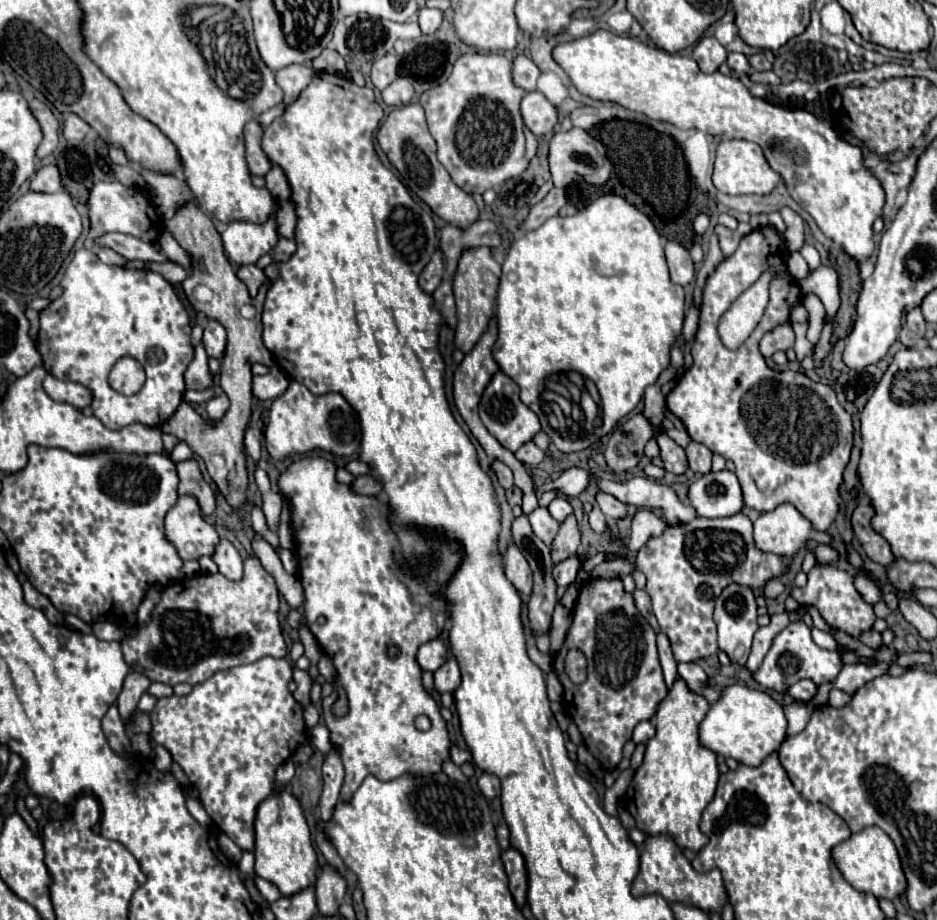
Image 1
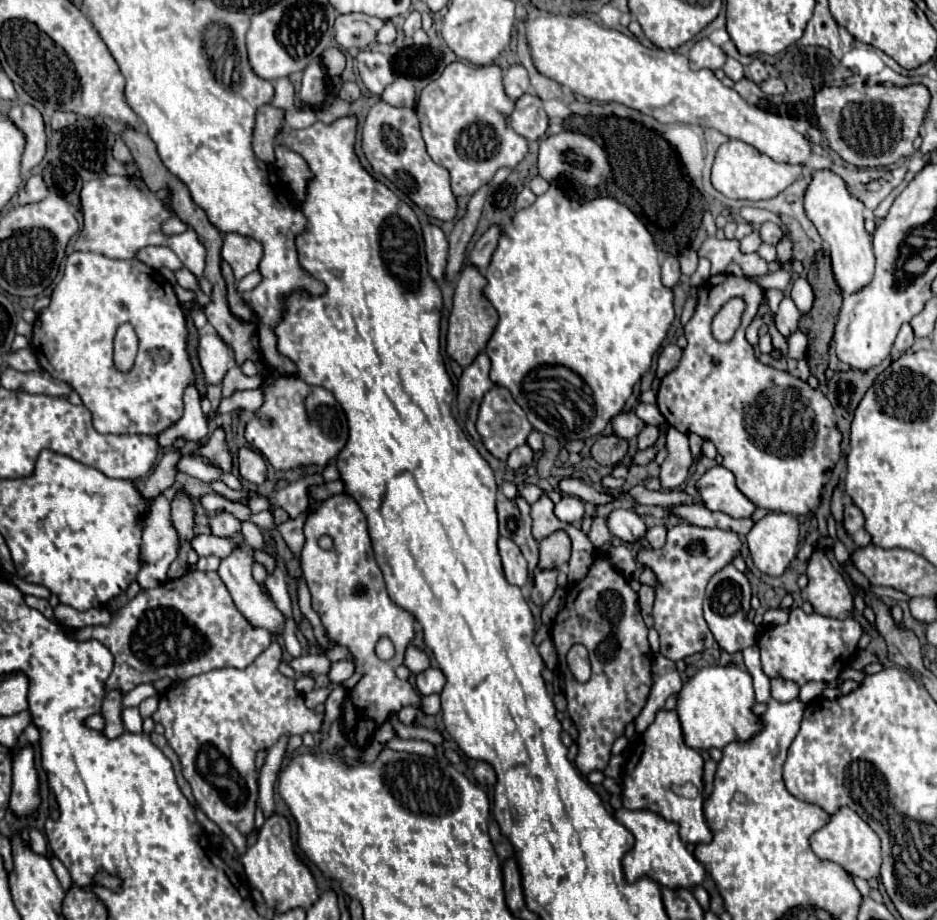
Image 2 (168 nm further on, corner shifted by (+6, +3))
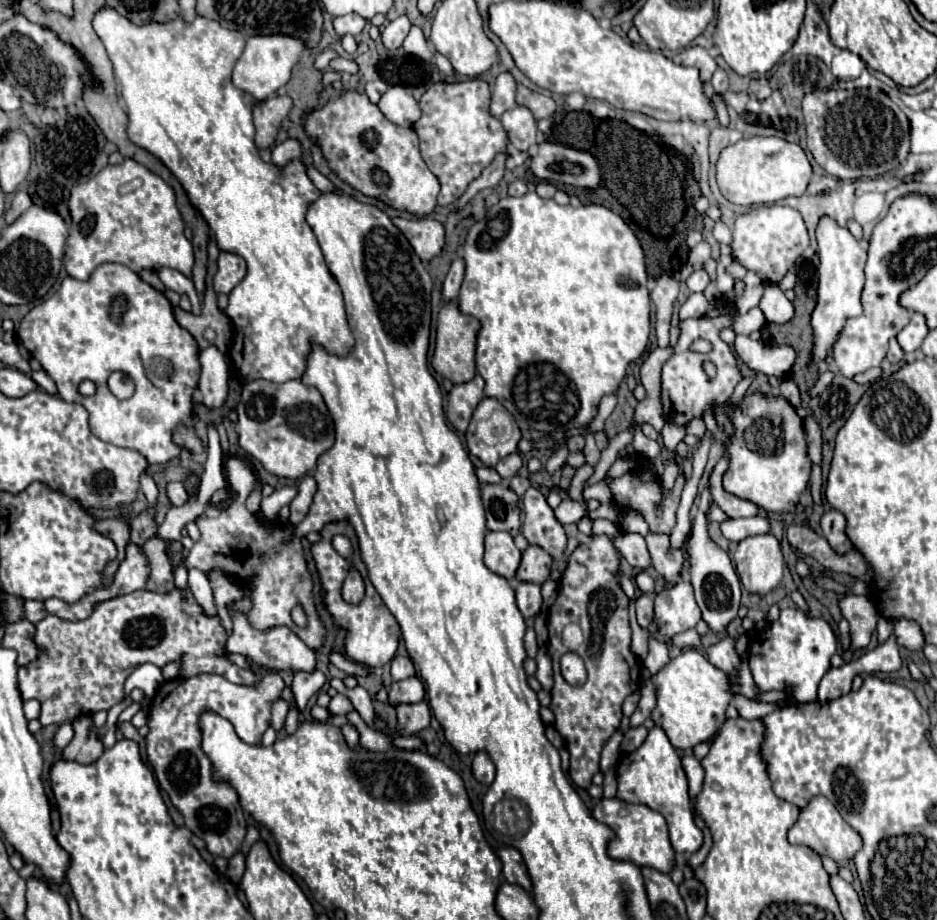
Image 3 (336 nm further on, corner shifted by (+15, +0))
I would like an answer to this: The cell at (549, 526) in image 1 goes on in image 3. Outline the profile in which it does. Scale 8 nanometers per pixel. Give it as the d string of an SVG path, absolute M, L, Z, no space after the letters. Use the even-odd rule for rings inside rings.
M532 486L524 494L522 534L528 540L528 544L540 546L552 558L556 558L556 560L564 558L566 532L564 532L562 524L556 520L546 498Z

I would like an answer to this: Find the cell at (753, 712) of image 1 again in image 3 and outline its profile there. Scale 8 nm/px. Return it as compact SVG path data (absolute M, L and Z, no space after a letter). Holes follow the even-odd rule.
M696 648L682 650L676 658L652 676L656 692L656 708L652 710L652 720L660 726L674 748L692 748L700 742L708 742L710 736L722 726L724 712L732 694L728 694L728 682L724 682L724 672L710 664L710 660Z

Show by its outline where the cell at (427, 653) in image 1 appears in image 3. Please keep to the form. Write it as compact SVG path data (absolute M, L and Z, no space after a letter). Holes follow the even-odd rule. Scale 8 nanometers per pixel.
M394 656L392 664L390 664L390 674L392 674L392 680L398 682L398 680L414 676L416 670L414 670L414 664L408 656Z

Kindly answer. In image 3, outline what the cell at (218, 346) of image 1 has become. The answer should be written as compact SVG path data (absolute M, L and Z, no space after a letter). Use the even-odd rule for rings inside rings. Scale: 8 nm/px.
M208 346L206 350L200 352L200 364L202 364L202 374L200 374L200 402L208 408L220 408L224 406L228 398L228 380L230 380L230 370L224 360L224 354L216 346Z

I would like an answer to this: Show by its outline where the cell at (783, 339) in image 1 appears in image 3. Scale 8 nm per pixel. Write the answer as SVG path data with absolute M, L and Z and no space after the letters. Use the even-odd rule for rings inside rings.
M778 286L764 288L764 294L762 294L758 308L764 312L766 320L774 322L774 324L786 324L794 314L792 302L784 296L784 292Z

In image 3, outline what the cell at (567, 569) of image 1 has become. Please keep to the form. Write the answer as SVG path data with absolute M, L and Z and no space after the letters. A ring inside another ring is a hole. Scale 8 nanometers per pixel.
M516 582L516 604L522 612L522 616L534 618L540 612L542 606L542 596L540 596L540 586L532 582Z

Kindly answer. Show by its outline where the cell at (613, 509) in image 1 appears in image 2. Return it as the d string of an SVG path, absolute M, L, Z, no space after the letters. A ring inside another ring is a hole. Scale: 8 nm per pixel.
M613 509L607 517L609 531L621 541L637 541L645 535L645 525L637 513L629 509Z

